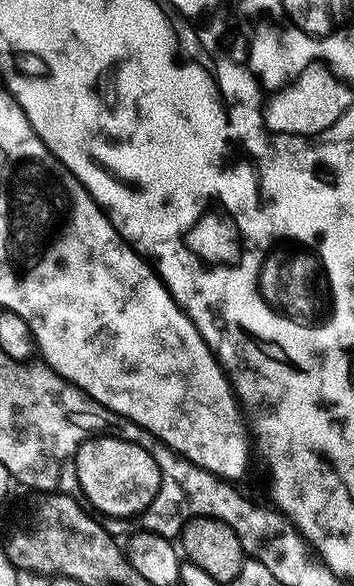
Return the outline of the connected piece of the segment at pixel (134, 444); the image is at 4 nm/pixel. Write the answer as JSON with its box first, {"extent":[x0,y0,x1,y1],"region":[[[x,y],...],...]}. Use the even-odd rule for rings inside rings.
{"extent":[80,434,192,519],"region":[[[108,434],[98,443],[99,448],[93,449],[86,460],[80,461],[80,476],[84,488],[90,494],[90,500],[104,508],[104,516],[111,518],[135,519],[146,508],[153,505],[156,499],[156,485],[161,482],[160,494],[168,498],[172,506],[186,501],[188,490],[192,486],[192,478],[188,475],[190,466],[179,456],[161,456],[142,446],[138,440],[118,434]],[[172,457],[172,458],[168,458]]]}

